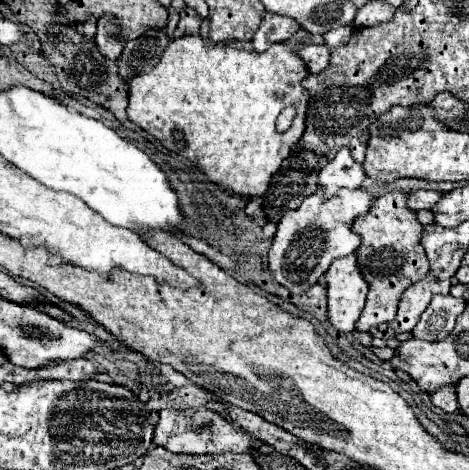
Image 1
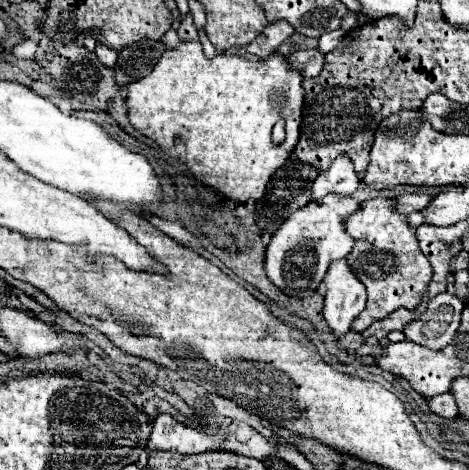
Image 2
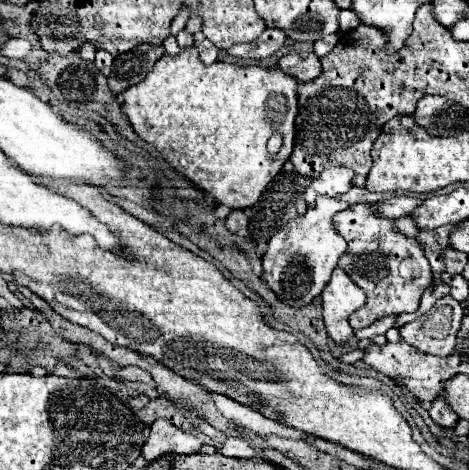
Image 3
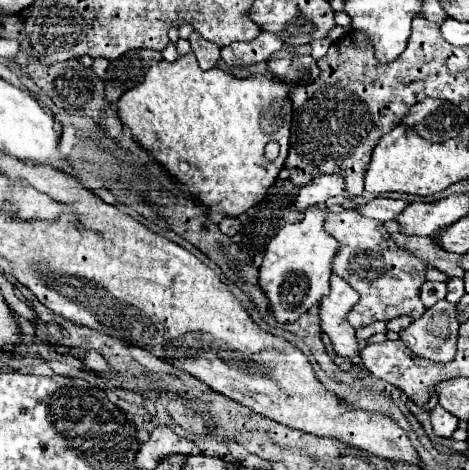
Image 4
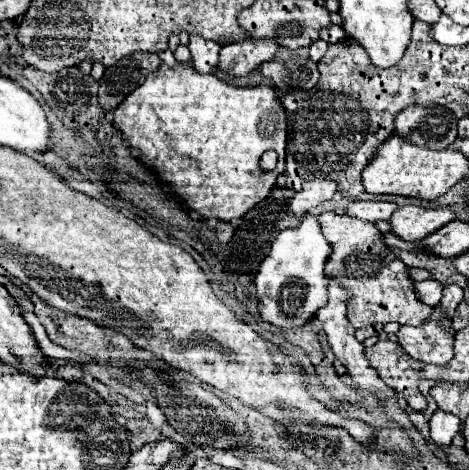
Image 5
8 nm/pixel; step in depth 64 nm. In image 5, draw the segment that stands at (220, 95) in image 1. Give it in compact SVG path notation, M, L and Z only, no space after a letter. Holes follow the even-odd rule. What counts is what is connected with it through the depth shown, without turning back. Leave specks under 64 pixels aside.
M162 64L114 110L112 122L128 140L130 148L140 152L140 158L146 160L154 174L174 188L172 196L204 220L218 218L222 222L230 222L234 218L242 218L268 196L276 178L286 170L286 112L276 98L276 90L270 86L230 86L214 74L198 74L192 64L176 64L174 68ZM266 150L278 152L278 166L272 172L262 172L258 168L260 156Z

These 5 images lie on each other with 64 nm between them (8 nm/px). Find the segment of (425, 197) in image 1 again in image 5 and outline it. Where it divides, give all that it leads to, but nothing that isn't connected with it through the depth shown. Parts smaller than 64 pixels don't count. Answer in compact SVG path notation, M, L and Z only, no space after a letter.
M356 200L346 206L346 214L360 218L360 220L376 222L376 220L388 220L396 208L398 206L392 202L360 202L360 200Z

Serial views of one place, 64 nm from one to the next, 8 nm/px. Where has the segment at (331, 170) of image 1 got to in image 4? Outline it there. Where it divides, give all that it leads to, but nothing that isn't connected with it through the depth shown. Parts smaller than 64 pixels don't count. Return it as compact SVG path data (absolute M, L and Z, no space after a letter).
M340 174L318 176L310 184L300 188L300 192L294 200L294 206L298 210L306 210L306 208L322 204L328 198L338 196L338 194L344 194L344 176L340 176Z

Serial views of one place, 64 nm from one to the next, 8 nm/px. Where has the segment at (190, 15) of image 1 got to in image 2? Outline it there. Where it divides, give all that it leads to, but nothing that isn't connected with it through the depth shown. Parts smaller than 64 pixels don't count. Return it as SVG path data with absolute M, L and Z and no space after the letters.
M188 14L188 16L184 18L184 22L180 24L180 28L178 28L178 36L180 36L182 42L198 40L198 32L196 32L196 28L194 28L194 24L192 24L192 16L190 16L190 14Z

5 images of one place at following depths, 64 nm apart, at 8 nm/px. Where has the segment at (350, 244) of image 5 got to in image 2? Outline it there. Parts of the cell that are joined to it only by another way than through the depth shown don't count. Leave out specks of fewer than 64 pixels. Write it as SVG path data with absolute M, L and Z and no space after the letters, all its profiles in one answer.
M374 198L362 202L358 212L346 216L344 228L354 240L352 252L346 256L348 266L368 290L366 308L352 322L352 330L362 332L374 320L382 320L398 308L416 308L420 296L424 294L424 288L428 288L432 280L432 266L428 264L428 258L420 252L416 230L408 226L406 216L394 212L394 200Z

